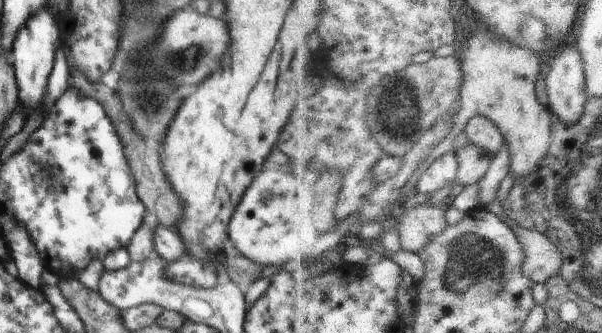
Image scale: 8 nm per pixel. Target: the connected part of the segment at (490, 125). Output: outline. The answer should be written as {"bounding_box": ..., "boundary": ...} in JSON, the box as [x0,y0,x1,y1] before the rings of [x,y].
{"bounding_box":[465,116,505,160],"boundary":[[[478,116],[470,120],[465,132],[469,142],[475,144],[475,146],[485,148],[493,160],[505,148],[505,137],[501,134],[501,130],[495,126],[495,122],[487,116]]]}

